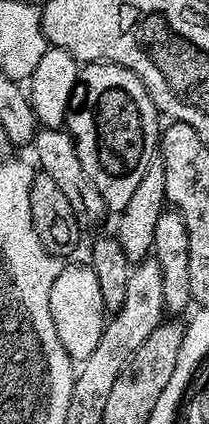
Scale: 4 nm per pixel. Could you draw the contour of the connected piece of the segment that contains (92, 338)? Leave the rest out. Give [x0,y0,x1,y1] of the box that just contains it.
[50,263,108,362]

